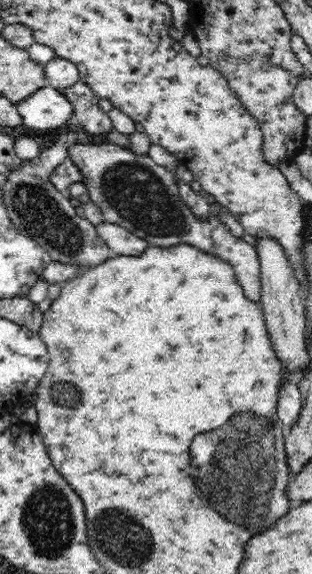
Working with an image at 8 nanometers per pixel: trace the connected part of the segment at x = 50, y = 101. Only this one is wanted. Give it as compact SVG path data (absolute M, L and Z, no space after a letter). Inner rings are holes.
M45 85L17 104L23 125L35 130L55 129L74 118L74 105L65 93Z

